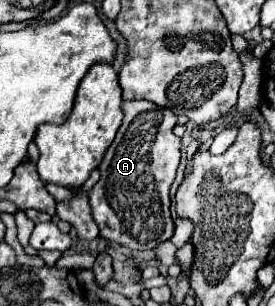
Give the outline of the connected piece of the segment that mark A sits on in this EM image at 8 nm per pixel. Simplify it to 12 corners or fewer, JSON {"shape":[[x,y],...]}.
{"shape":[[124,101],[90,207],[100,237],[172,239],[176,115]]}

